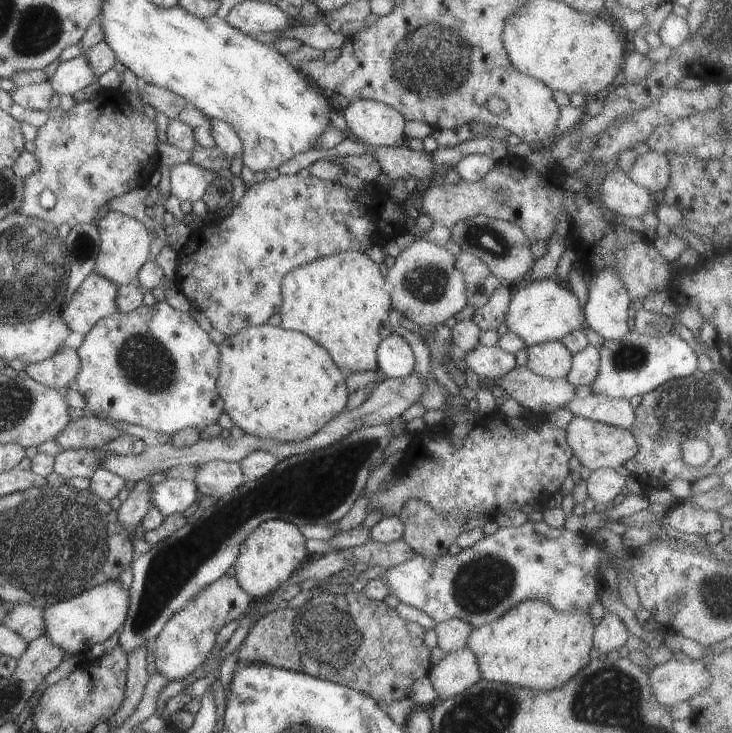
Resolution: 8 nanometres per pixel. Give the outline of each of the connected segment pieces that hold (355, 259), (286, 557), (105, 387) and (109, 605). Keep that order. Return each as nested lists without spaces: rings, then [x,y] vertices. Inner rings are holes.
[[[341,251],[316,258],[286,272],[280,280],[282,303],[278,312],[279,327],[303,333],[314,340],[328,352],[345,376],[351,372],[375,370],[378,344],[392,332],[387,320],[387,314],[391,310],[390,296],[385,292],[384,286],[384,275],[380,273],[380,268],[363,251]]]
[[[281,519],[260,522],[239,545],[235,562],[232,564],[239,588],[253,600],[270,598],[271,592],[309,558],[305,540],[299,533],[299,527],[293,523]]]
[[[156,301],[151,306],[141,305],[126,313],[115,311],[100,318],[84,334],[76,353],[79,370],[75,373],[73,387],[85,400],[84,410],[95,417],[108,417],[117,423],[172,435],[185,427],[201,432],[217,422],[223,412],[223,401],[215,384],[219,372],[218,346],[188,312],[175,310],[165,301]]]
[[[118,579],[108,580],[101,584],[95,585],[93,588],[77,594],[77,596],[67,597],[65,600],[60,600],[56,603],[47,605],[43,611],[44,618],[44,634],[55,646],[62,648],[67,657],[72,654],[85,652],[93,644],[102,643],[109,638],[117,628],[122,626],[122,622],[126,619],[128,609],[128,590],[126,591]]]

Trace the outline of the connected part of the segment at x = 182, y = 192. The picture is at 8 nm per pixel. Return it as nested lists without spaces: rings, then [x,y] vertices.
[[[189,161],[179,163],[170,169],[170,194],[192,203],[202,198],[209,183],[217,177],[220,176],[213,170],[195,166]]]

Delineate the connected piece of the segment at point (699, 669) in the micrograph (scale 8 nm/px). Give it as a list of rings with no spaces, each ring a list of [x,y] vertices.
[[[671,658],[648,671],[647,676],[654,697],[666,707],[689,700],[710,683],[705,662],[699,659]]]

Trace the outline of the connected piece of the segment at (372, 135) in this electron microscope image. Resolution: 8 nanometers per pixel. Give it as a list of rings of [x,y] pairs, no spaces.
[[[376,100],[351,101],[342,116],[350,134],[367,145],[388,147],[404,135],[406,120],[393,107]]]

